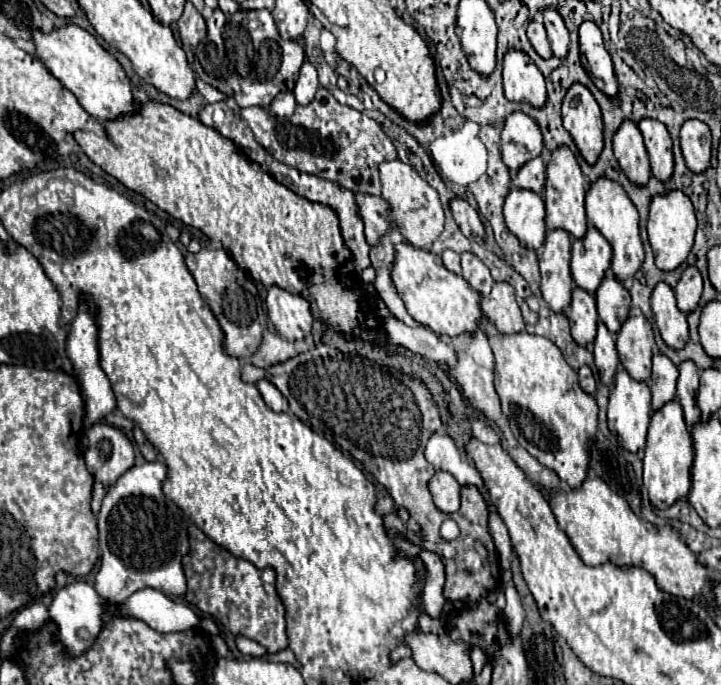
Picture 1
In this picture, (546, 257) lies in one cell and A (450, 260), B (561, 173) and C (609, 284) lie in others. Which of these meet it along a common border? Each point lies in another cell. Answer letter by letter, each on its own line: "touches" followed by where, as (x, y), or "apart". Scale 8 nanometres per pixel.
A: apart
B: touches (563, 229)
C: apart

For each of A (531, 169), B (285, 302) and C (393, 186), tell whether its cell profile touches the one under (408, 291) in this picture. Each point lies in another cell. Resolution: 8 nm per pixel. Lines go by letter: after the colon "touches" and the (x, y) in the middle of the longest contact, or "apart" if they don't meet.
A: apart
B: apart
C: touches (416, 246)

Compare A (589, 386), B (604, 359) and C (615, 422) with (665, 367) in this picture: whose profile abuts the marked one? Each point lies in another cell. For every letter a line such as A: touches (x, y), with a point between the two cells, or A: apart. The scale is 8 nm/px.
A: apart
B: apart
C: touches (651, 394)

